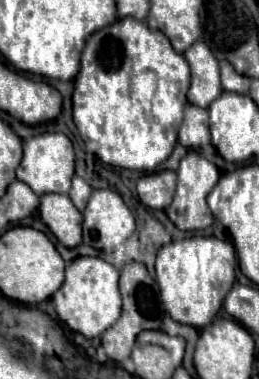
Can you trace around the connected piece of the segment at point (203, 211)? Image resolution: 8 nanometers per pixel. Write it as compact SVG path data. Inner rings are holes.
M189 150L187 156L181 160L179 170L177 170L177 190L171 206L167 208L169 220L179 228L179 230L203 230L211 226L213 214L207 206L207 194L213 190L213 186L219 180L219 170L215 164L211 164L207 158L203 158L199 152Z

